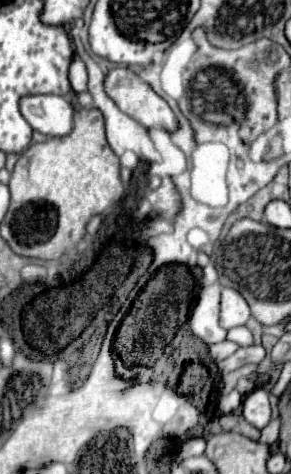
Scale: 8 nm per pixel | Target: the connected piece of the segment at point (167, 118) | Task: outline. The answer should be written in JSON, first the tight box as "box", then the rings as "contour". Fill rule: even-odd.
{"box":[104,67,176,129],"contour":[[[114,67],[104,77],[106,95],[130,117],[144,127],[174,129],[176,119],[168,103],[132,69]]]}

